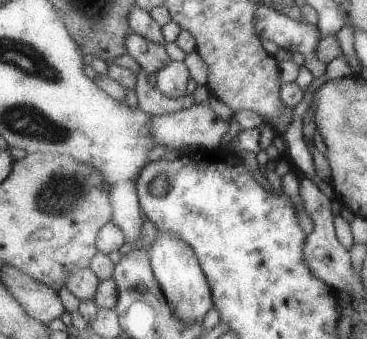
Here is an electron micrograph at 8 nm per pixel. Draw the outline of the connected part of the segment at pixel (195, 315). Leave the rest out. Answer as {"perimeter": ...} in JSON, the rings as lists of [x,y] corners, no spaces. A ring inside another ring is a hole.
{"perimeter":[[[160,232],[148,251],[155,278],[168,301],[171,313],[183,322],[202,322],[213,307],[211,289],[194,250],[175,234]]]}

